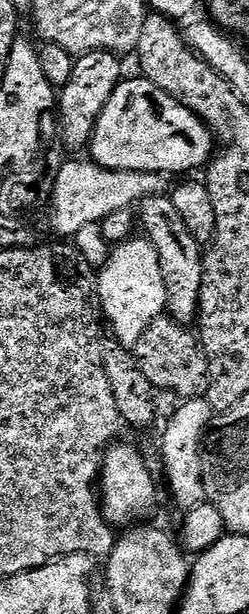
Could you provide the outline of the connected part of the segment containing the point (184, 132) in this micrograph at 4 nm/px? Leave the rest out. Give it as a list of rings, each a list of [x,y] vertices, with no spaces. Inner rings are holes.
[[[144,76],[126,77],[115,88],[107,108],[97,121],[91,143],[92,161],[104,170],[134,170],[144,174],[189,176],[192,170],[208,167],[214,157],[212,130],[163,88]]]

